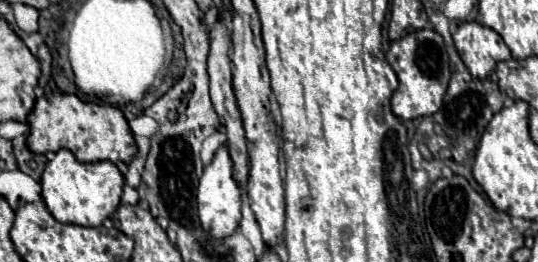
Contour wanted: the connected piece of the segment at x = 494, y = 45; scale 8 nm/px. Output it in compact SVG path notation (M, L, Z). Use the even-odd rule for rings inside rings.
M462 22L452 34L456 50L474 78L488 78L496 62L510 60L510 50L502 36L480 22Z

